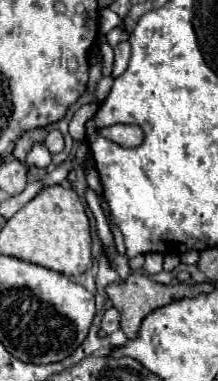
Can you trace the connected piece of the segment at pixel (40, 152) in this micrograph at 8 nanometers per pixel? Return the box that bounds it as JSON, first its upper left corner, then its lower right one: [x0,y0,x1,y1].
[27,144,51,168]

